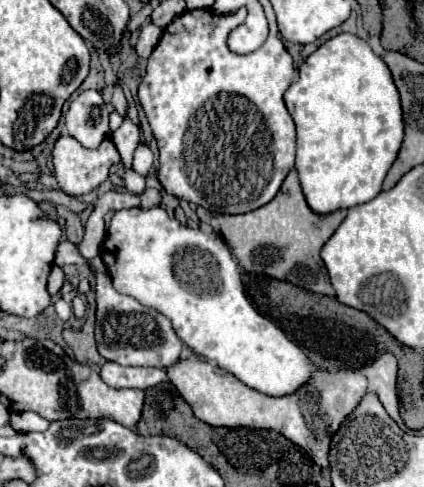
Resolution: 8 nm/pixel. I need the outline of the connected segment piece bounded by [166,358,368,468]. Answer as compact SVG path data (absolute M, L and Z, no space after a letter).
M180 358L180 362L168 366L166 374L180 396L188 402L188 406L192 406L192 412L198 420L210 426L226 428L272 428L284 434L294 444L302 446L322 468L328 466L328 448L332 434L338 430L340 422L358 406L360 398L368 390L366 376L362 376L358 370L340 370L332 374L318 368L312 372L312 378L304 386L300 386L300 390L294 390L286 396L262 394L240 382L230 372L218 368L216 364L198 362L192 358Z

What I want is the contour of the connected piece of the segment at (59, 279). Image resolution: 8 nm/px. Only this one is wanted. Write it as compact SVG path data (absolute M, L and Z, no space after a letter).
M54 266L52 272L50 272L50 278L48 278L48 292L50 294L56 294L64 284L64 272L60 266Z

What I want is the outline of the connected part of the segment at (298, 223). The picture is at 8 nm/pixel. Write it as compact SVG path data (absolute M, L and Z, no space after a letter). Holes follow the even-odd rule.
M294 168L288 172L286 180L282 182L282 188L278 190L276 198L264 204L260 210L252 210L248 214L238 214L238 216L230 216L230 214L212 216L204 208L198 208L196 214L202 222L208 222L214 228L214 232L218 232L226 240L230 252L240 260L244 270L262 272L272 278L296 284L310 292L334 296L334 288L330 284L326 266L320 258L320 248L334 234L338 224L344 220L346 210L342 208L342 210L334 210L332 214L316 214L308 206L302 194ZM290 252L296 252L294 258L298 260L284 260L284 256Z

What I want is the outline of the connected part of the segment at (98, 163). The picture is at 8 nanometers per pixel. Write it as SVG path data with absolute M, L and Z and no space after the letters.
M62 134L54 144L52 162L54 162L54 176L60 184L60 188L66 194L80 196L80 194L86 194L86 192L98 188L108 178L110 168L120 162L120 154L110 138L104 138L104 142L96 150L88 150L88 148L80 146L80 142L76 142L76 138Z

